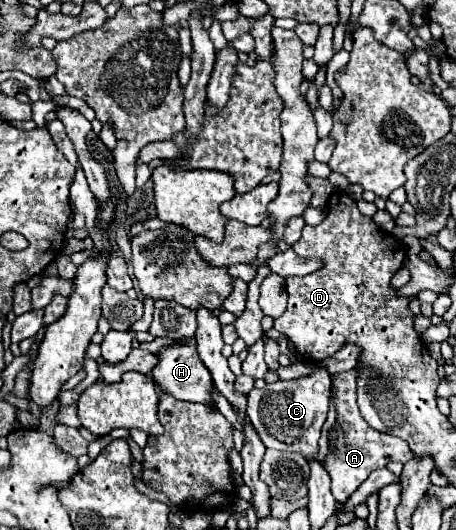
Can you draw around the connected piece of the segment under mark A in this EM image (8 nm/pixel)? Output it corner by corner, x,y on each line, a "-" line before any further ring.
358,369
332,375
332,389
336,395
336,409
338,409
338,419
336,419
338,439
334,443
334,451
330,451
326,455
324,467
326,467
328,475
332,477
332,495
340,503
346,501
372,471
382,469
392,461
406,463
412,459
412,451
408,451
408,445
404,439
374,431
362,419
358,405
356,405
356,377
358,377

